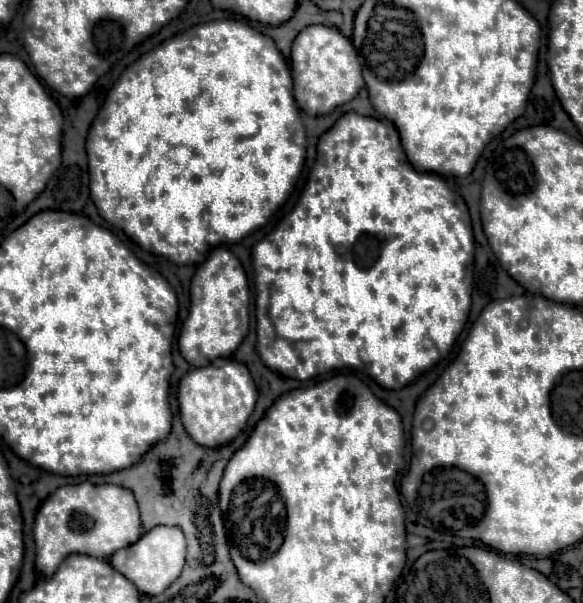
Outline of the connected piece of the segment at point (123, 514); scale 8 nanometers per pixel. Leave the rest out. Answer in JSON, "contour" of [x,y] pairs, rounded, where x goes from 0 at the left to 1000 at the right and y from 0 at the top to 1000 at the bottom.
{"contour":[[[154,798],[99,808],[65,844],[58,864],[62,944],[89,957],[103,934],[123,917],[189,927],[199,910],[233,900],[244,887],[237,837],[223,811],[206,804],[161,804]]]}

